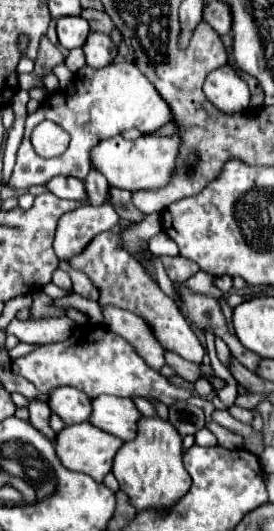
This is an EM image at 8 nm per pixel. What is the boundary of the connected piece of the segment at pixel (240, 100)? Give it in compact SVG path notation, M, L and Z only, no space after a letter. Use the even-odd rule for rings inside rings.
M224 65L206 77L204 93L208 101L226 115L248 111L250 103L248 85L234 73L230 65Z

